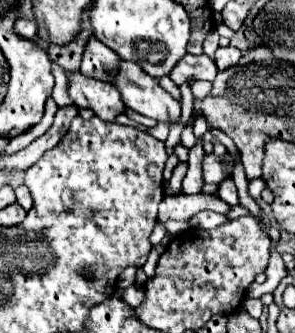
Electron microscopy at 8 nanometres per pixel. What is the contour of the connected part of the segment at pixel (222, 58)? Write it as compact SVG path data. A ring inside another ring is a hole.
M218 47L216 55L214 55L214 61L216 61L218 69L228 69L228 67L232 67L240 57L242 57L242 53L240 53L240 49L236 49L236 47Z

